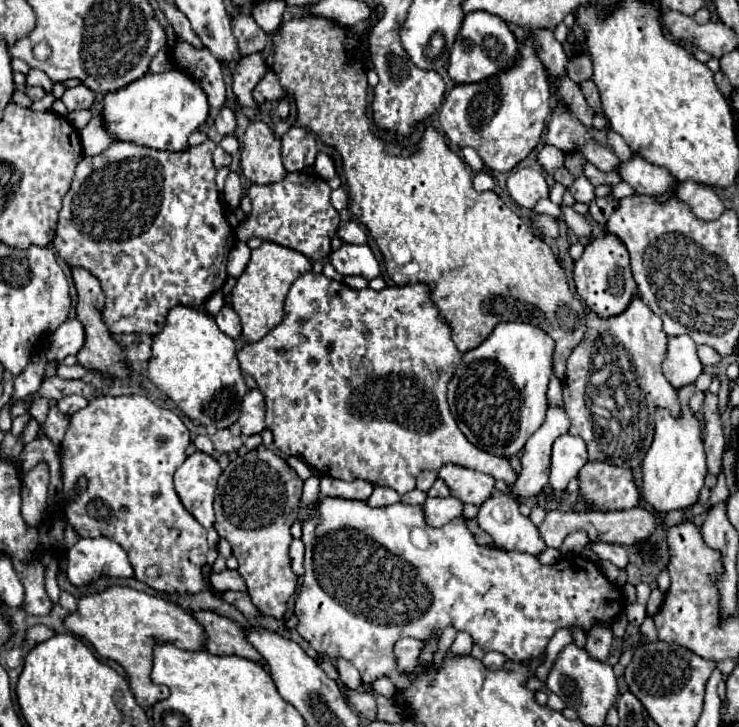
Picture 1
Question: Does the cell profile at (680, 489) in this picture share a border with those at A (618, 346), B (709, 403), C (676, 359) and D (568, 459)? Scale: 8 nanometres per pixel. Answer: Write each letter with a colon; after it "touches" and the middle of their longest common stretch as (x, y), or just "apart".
A: touches (654, 424)
B: touches (702, 444)
C: touches (685, 386)
D: apart

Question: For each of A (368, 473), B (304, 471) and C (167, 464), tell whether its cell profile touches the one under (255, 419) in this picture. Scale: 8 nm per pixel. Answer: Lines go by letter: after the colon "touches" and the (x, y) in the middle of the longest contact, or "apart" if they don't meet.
A: touches (264, 405)
B: apart
C: apart

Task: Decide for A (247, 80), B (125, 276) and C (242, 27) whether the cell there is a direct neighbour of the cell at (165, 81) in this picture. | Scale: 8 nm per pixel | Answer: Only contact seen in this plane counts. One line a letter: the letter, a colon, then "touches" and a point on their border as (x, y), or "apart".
A: apart
B: touches (149, 147)
C: apart

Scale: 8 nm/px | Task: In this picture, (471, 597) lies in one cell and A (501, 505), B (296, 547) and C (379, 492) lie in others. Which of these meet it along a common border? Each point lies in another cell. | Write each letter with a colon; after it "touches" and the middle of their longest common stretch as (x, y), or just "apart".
A: touches (516, 551)
B: touches (303, 557)
C: touches (382, 505)

